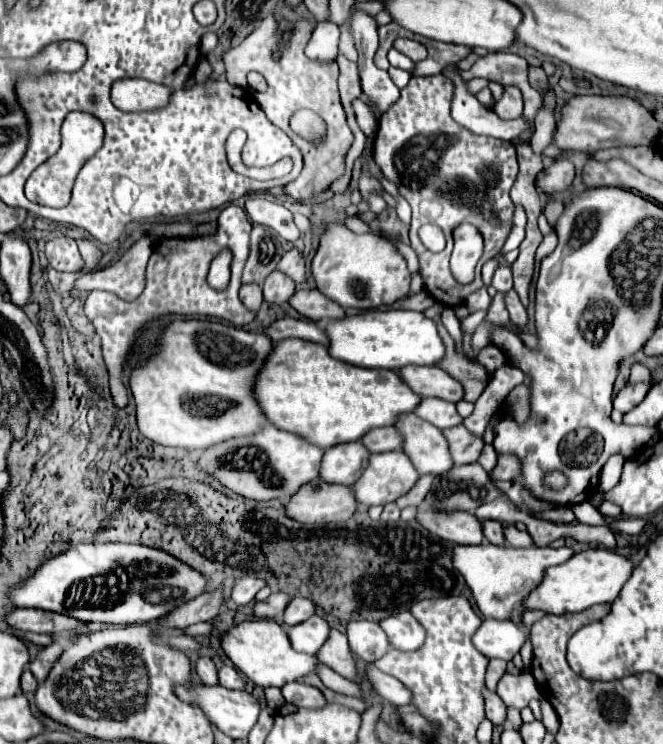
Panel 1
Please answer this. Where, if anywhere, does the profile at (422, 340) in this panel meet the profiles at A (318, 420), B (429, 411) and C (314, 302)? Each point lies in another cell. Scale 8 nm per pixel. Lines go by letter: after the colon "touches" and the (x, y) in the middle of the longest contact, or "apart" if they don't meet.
A: touches (355, 364)
B: apart
C: touches (335, 319)

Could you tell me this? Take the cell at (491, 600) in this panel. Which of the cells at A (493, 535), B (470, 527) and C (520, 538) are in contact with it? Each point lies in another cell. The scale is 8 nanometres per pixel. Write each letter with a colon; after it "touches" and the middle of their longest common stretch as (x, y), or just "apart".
A: touches (495, 544)
B: touches (470, 544)
C: touches (520, 547)

